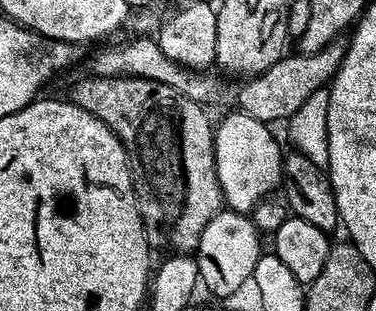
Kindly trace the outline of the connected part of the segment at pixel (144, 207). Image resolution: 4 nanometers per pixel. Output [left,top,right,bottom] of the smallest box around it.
[68,75,224,254]

